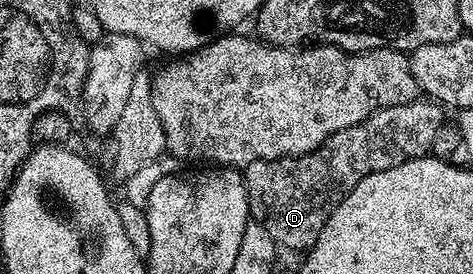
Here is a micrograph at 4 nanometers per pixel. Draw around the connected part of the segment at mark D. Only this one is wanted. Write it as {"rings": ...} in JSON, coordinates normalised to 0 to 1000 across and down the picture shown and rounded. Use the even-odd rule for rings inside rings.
{"rings":[[[922,365],[871,369],[795,401],[776,438],[708,482],[681,533],[628,577],[539,584],[516,609],[529,799],[562,839],[588,901],[651,916],[700,774],[759,657],[907,562],[928,467],[943,456],[943,405]]]}

